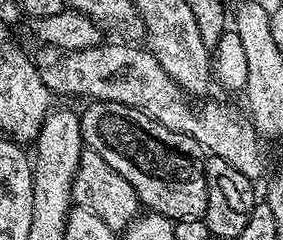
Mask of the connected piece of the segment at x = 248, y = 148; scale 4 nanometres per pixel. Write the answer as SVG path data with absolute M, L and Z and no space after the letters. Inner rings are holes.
M120 41L102 42L98 47L92 47L86 51L64 52L54 63L49 63L40 72L42 81L49 86L50 92L54 96L78 95L84 101L96 101L99 103L118 103L139 109L147 113L155 121L167 125L175 133L183 133L193 138L209 155L223 157L239 173L243 173L251 180L258 178L257 174L265 167L265 147L257 130L253 127L253 120L249 118L244 110L236 111L233 107L228 107L225 103L205 103L196 111L192 107L190 96L185 90L163 71L163 65L155 61L155 57L144 46L130 45Z

